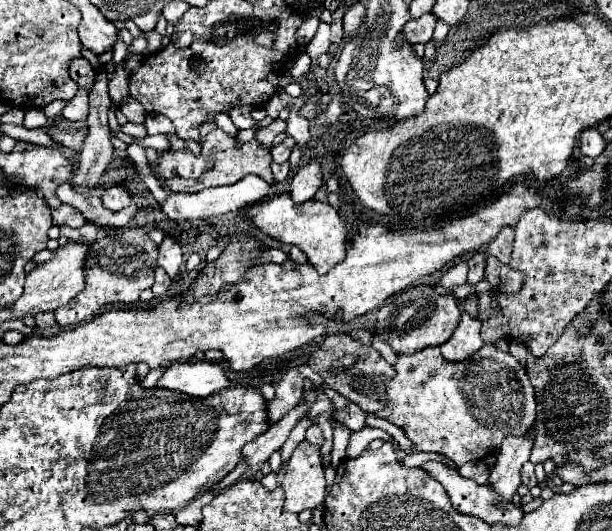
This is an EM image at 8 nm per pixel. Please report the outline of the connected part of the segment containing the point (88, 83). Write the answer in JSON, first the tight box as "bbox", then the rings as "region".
{"bbox":[69,58,95,90],"region":[[[75,58],[69,66],[69,74],[71,78],[85,90],[91,90],[93,88],[93,82],[95,82],[95,72],[89,64],[87,58]]]}

